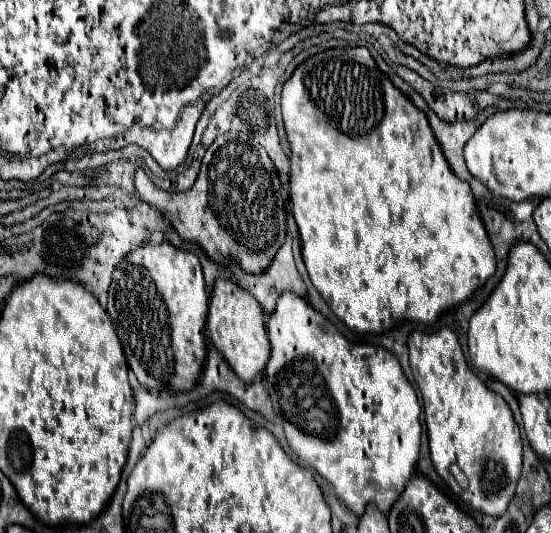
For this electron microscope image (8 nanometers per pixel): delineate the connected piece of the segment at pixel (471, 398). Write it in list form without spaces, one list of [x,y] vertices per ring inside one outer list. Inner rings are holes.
[[[444,327],[444,335],[434,337],[412,333],[408,337],[408,349],[410,367],[422,391],[430,455],[436,471],[474,511],[500,517],[514,497],[522,469],[522,439],[516,421],[512,421],[510,407],[470,371],[452,329]],[[452,463],[456,463],[468,479],[464,489],[450,473]]]

